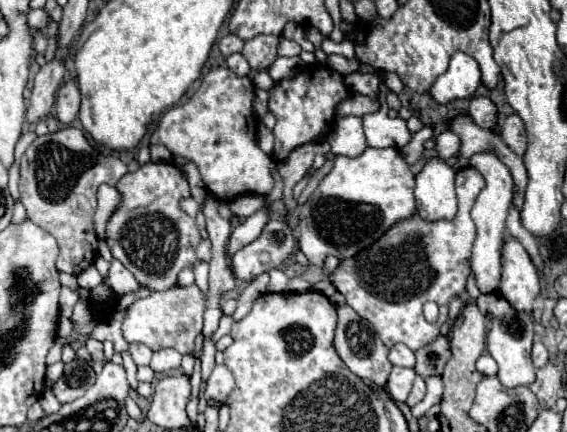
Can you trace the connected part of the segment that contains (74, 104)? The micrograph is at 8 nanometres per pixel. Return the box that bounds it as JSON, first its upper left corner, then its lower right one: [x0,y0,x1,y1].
[55,82,81,124]

